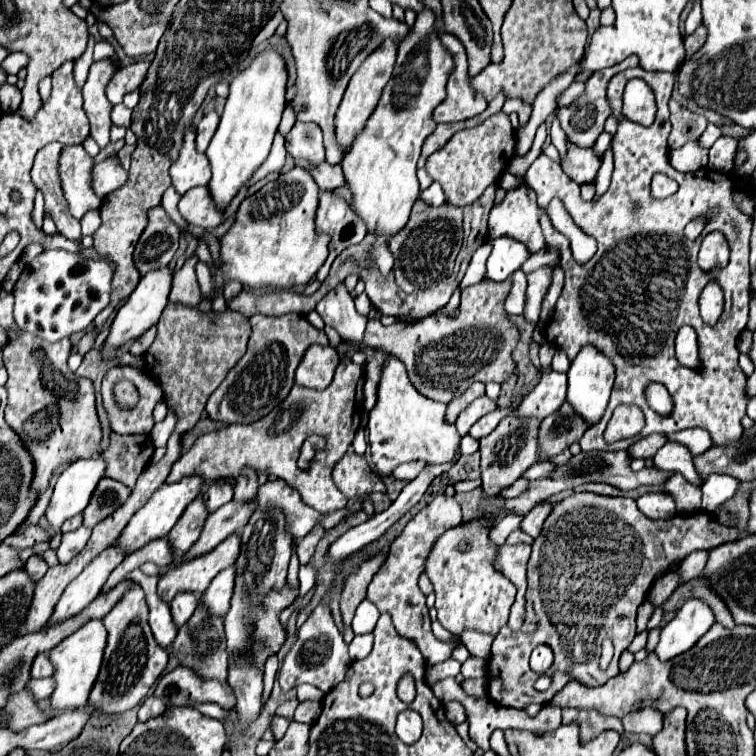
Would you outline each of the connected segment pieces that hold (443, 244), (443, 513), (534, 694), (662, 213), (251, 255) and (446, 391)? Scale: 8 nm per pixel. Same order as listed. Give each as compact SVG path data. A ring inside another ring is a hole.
M416 200L412 206L408 224L390 240L390 250L396 262L394 262L392 272L386 278L376 274L376 268L368 270L368 262L364 254L368 246L368 236L362 244L352 246L342 252L338 260L348 260L348 262L338 266L338 270L352 272L352 266L360 266L362 270L360 278L366 282L366 294L376 306L376 310L388 316L402 316L406 320L408 318L418 320L418 318L432 314L434 310L438 310L450 300L456 284L454 284L454 268L446 268L446 264L448 266L454 264L462 246L462 238L464 238L462 208L456 208L452 204L442 204L434 208L434 206L424 204L422 200Z
M438 494L426 508L422 508L404 528L404 532L392 542L388 558L384 560L380 572L372 578L368 586L368 600L376 604L380 612L388 612L392 616L394 628L400 632L404 638L416 640L416 646L422 648L422 656L426 658L428 664L438 664L450 658L452 654L452 644L446 644L438 640L432 634L430 628L430 616L426 608L426 596L418 588L418 576L424 572L424 560L430 552L430 546L434 540L452 526L458 526L462 522L460 514L460 504L454 498L446 498L444 494Z
M580 492L558 502L546 518L542 534L532 544L524 626L518 632L504 626L494 638L488 664L488 694L502 706L524 708L530 702L546 704L570 678L578 678L588 686L604 684L620 672L620 652L628 648L636 636L638 606L646 600L654 580L668 572L664 548L670 548L670 566L676 566L690 552L700 548L712 550L736 540L738 534L738 528L720 524L710 512L652 520L638 510L636 500L622 496ZM606 638L614 644L614 658L612 664L602 670L600 652ZM538 644L548 644L554 650L554 666L546 672L552 676L552 686L546 692L534 690L534 682L540 674L528 664L530 652ZM496 678L500 678L500 686L496 686Z
M628 68L620 74L616 74L610 82L608 82L608 102L612 108L612 116L618 120L618 130L614 134L612 140L612 148L614 148L614 174L612 174L612 182L610 188L598 198L598 200L590 200L584 202L578 190L578 184L560 168L560 164L552 162L546 154L540 154L534 164L528 168L524 180L526 184L538 194L538 204L540 208L548 208L552 198L560 198L562 204L566 206L568 214L572 216L572 220L578 226L584 226L584 232L592 234L598 240L598 252L594 254L592 260L588 260L586 264L578 264L572 258L570 246L568 246L568 238L562 236L554 224L550 222L548 214L540 216L540 224L542 224L542 232L546 238L546 246L548 248L556 248L560 252L560 266L566 272L566 284L564 290L556 302L556 310L552 314L552 322L546 328L546 336L548 340L552 340L552 344L560 350L564 350L568 354L570 360L576 358L576 354L586 346L594 346L598 348L602 354L606 354L614 368L616 368L616 382L614 382L614 390L612 390L612 398L608 404L606 414L602 416L602 420L588 428L580 440L580 446L584 452L590 450L626 450L630 448L636 440L646 438L650 434L664 434L670 436L674 432L680 432L684 428L704 428L710 432L712 436L712 444L714 446L728 446L736 440L740 440L740 436L744 434L744 426L742 426L742 418L746 416L746 406L750 396L746 394L746 380L748 376L742 372L740 364L738 364L738 348L736 348L736 340L740 336L740 332L746 328L748 322L748 284L750 284L750 266L748 266L748 256L750 256L750 230L752 230L752 222L748 220L748 216L744 216L736 204L732 202L732 192L738 188L734 182L724 182L724 174L722 172L714 172L708 176L708 168L696 170L696 172L688 172L682 174L678 170L674 170L668 162L668 146L666 146L666 138L670 134L670 112L668 112L668 100L674 88L674 74L664 74L664 72L644 72L644 68ZM630 78L642 78L652 92L656 94L656 104L658 104L658 112L656 112L656 120L652 122L652 126L642 126L636 124L632 120L628 120L622 114L622 94L624 94L624 86ZM656 172L662 172L670 178L674 178L680 188L676 194L672 194L666 200L656 200L650 192L650 180ZM638 202L638 212L632 210L632 206ZM696 218L704 218L706 226L702 230L702 236L696 240L686 240L684 238L684 226L690 220ZM708 232L722 232L728 238L730 244L730 262L724 270L712 270L714 278L718 278L718 282L722 284L724 290L724 298L726 298L726 308L718 320L716 326L708 326L704 324L704 320L700 318L698 312L698 296L700 290L704 288L704 284L712 278L710 272L704 272L702 268L698 268L696 256L698 256L698 248L702 238ZM682 324L690 324L692 328L696 328L698 334L698 356L700 356L700 366L698 368L686 368L678 362L676 352L674 352L674 338L676 332L680 330ZM648 382L662 382L672 400L674 400L674 408L668 416L660 416L658 412L650 410L650 406L646 404L644 398L644 388ZM618 404L636 404L642 408L644 416L646 416L646 426L640 434L636 434L634 438L616 442L616 444L606 444L602 440L604 428L608 424L608 418L612 416L614 408Z
M292 168L286 174L280 174L278 180L268 182L264 188L260 188L254 196L246 196L236 212L234 224L230 230L220 238L220 262L214 262L208 266L206 262L198 260L196 264L196 276L200 284L200 304L196 306L202 314L212 312L212 298L216 292L224 290L226 282L240 282L248 288L290 288L290 286L306 286L318 272L318 268L324 264L328 256L328 236L320 236L314 230L314 214L318 208L318 186L312 180L310 172L304 168Z
M482 280L462 290L460 316L428 316L418 322L396 322L384 326L380 320L370 320L364 334L364 344L382 348L398 356L408 370L414 388L430 400L448 404L452 398L466 392L472 382L506 382L516 374L512 348L518 340L518 330L506 320L504 298L510 290L510 280L492 284Z

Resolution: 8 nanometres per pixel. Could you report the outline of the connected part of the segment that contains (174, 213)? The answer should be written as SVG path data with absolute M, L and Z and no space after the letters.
M170 186L166 192L164 192L164 198L162 198L162 208L166 210L166 214L184 230L188 230L188 224L184 222L184 218L178 214L178 202L180 202L180 194Z

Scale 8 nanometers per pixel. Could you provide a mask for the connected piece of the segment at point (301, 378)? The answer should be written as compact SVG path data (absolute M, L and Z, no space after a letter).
M318 346L306 350L298 370L296 370L296 384L304 388L324 390L334 376L334 368L340 363L340 356L334 346Z

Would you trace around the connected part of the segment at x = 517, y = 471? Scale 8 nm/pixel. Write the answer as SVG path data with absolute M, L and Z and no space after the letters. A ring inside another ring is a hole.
M508 416L496 426L494 432L480 438L480 454L482 454L480 472L482 472L482 492L486 498L490 498L492 486L508 488L512 482L516 482L536 462L538 426L540 426L538 420L522 422L516 416Z

